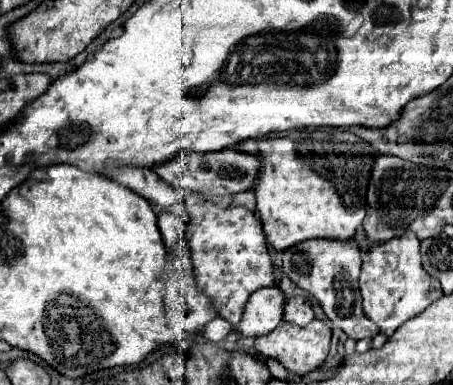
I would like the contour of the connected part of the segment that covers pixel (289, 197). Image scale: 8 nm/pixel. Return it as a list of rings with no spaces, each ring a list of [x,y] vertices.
[[[266,138],[266,140],[256,140],[250,144],[250,148],[246,150],[250,154],[254,154],[260,162],[262,162],[262,168],[258,172],[258,178],[256,178],[256,186],[254,186],[254,192],[256,192],[256,210],[260,212],[260,220],[262,220],[262,226],[264,226],[264,234],[266,234],[266,240],[268,244],[274,248],[274,250],[286,250],[302,240],[308,240],[308,238],[338,238],[338,240],[348,240],[356,234],[358,226],[362,224],[364,220],[364,214],[366,214],[366,190],[368,190],[368,182],[370,182],[370,170],[372,170],[372,164],[374,164],[374,152],[370,154],[354,154],[354,152],[308,152],[304,148],[304,144],[300,142],[292,142],[290,138]]]

